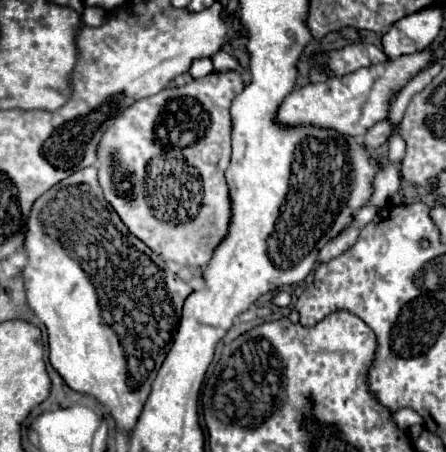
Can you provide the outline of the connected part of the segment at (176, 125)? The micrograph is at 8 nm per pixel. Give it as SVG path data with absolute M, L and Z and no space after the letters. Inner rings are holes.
M234 70L212 72L180 88L164 88L158 94L128 106L100 138L96 148L96 170L106 202L116 210L126 228L162 260L172 260L190 268L204 268L218 244L228 236L232 202L224 172L232 152L230 104L242 90L242 74Z

